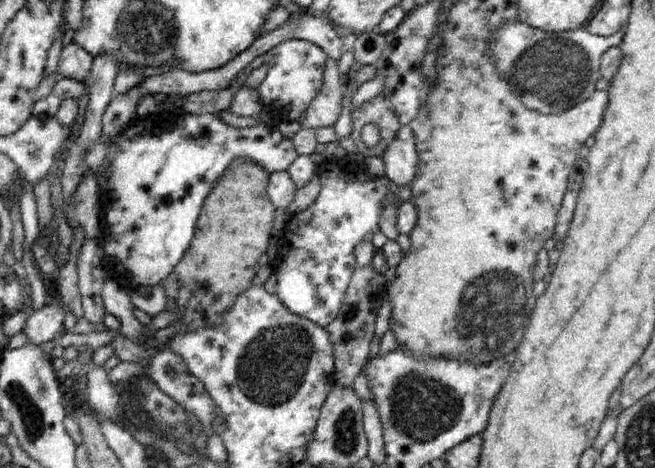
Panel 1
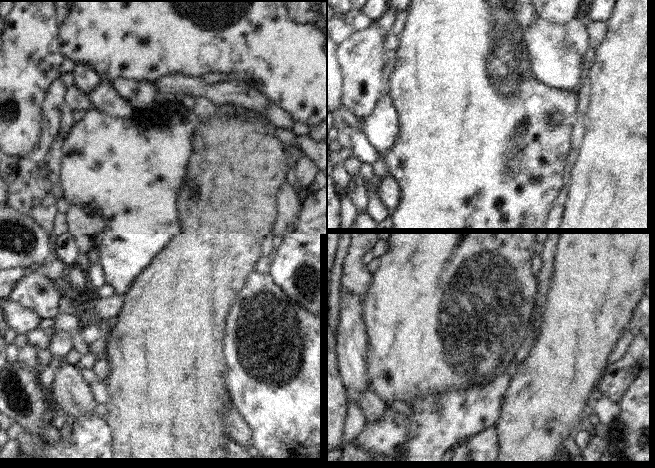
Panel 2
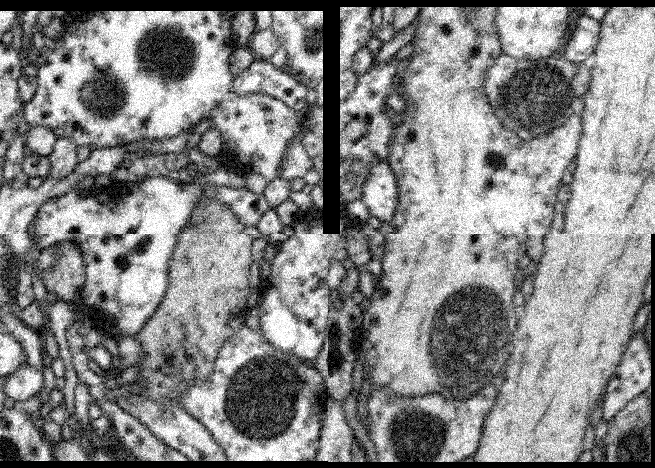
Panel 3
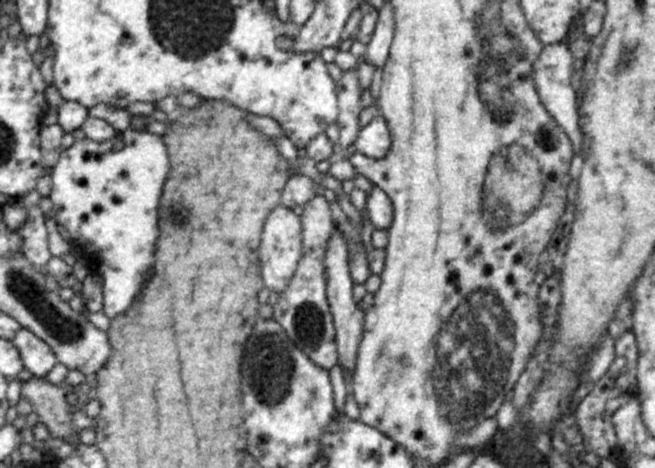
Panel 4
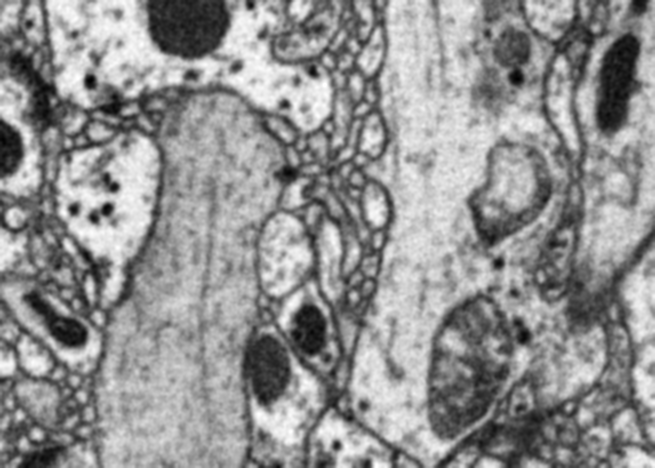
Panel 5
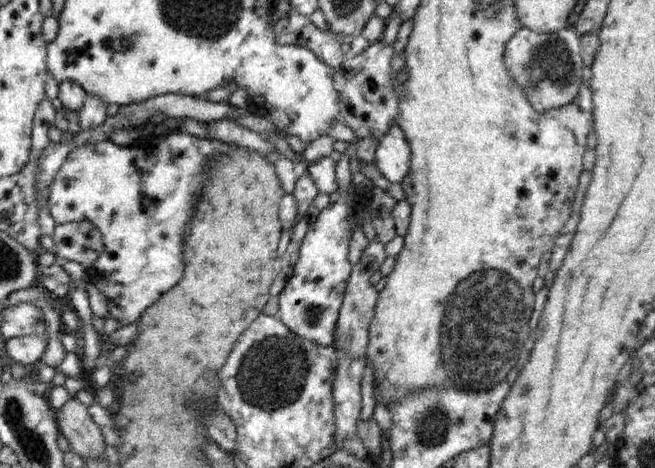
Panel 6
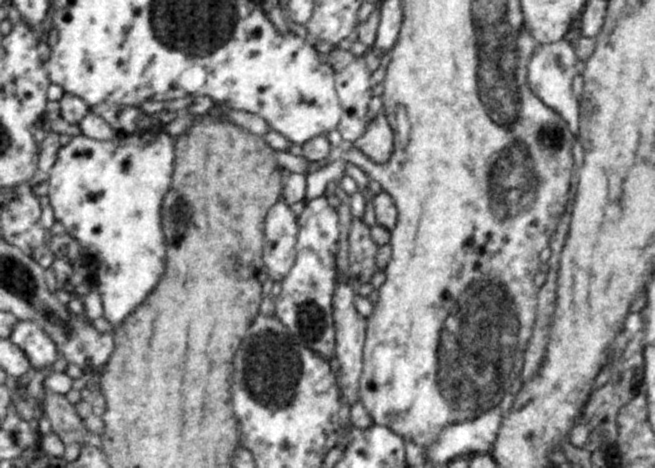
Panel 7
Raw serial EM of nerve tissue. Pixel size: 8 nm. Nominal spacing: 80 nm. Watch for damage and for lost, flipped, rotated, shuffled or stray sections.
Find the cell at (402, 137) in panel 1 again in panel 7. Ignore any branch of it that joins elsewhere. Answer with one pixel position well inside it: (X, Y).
(377, 143)

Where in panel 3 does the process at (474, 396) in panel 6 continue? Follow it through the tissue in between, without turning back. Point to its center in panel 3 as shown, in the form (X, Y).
(418, 440)

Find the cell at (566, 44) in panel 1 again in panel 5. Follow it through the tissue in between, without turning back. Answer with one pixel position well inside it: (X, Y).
(559, 88)

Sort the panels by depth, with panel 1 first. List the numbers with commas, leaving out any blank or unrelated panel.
1, 3, 6, 2, 7, 4, 5

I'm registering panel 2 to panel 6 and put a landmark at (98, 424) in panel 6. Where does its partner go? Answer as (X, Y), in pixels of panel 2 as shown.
(98, 393)

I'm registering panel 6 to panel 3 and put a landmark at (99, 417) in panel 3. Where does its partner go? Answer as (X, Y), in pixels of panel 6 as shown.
(110, 381)

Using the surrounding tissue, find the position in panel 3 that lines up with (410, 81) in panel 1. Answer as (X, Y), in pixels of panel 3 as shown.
(390, 120)

